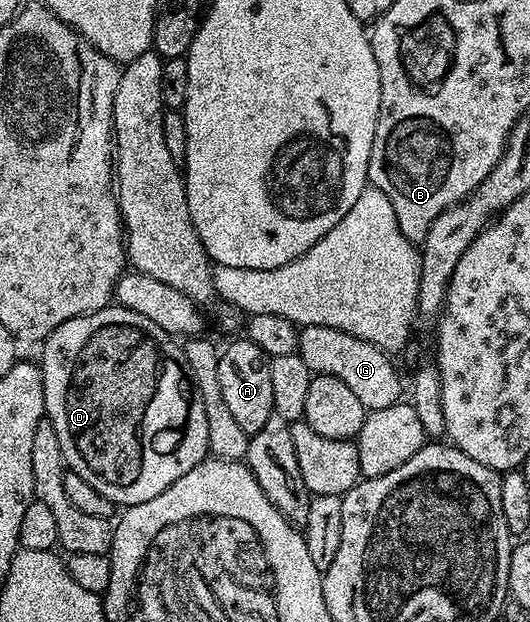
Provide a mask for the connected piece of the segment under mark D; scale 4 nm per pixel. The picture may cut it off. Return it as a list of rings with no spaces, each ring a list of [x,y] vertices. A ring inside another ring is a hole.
[[[111,303],[95,313],[60,323],[41,342],[46,417],[56,427],[63,462],[115,506],[148,503],[176,483],[180,475],[188,475],[192,467],[207,460],[210,448],[204,403],[186,370],[185,352],[174,341],[152,319]]]

